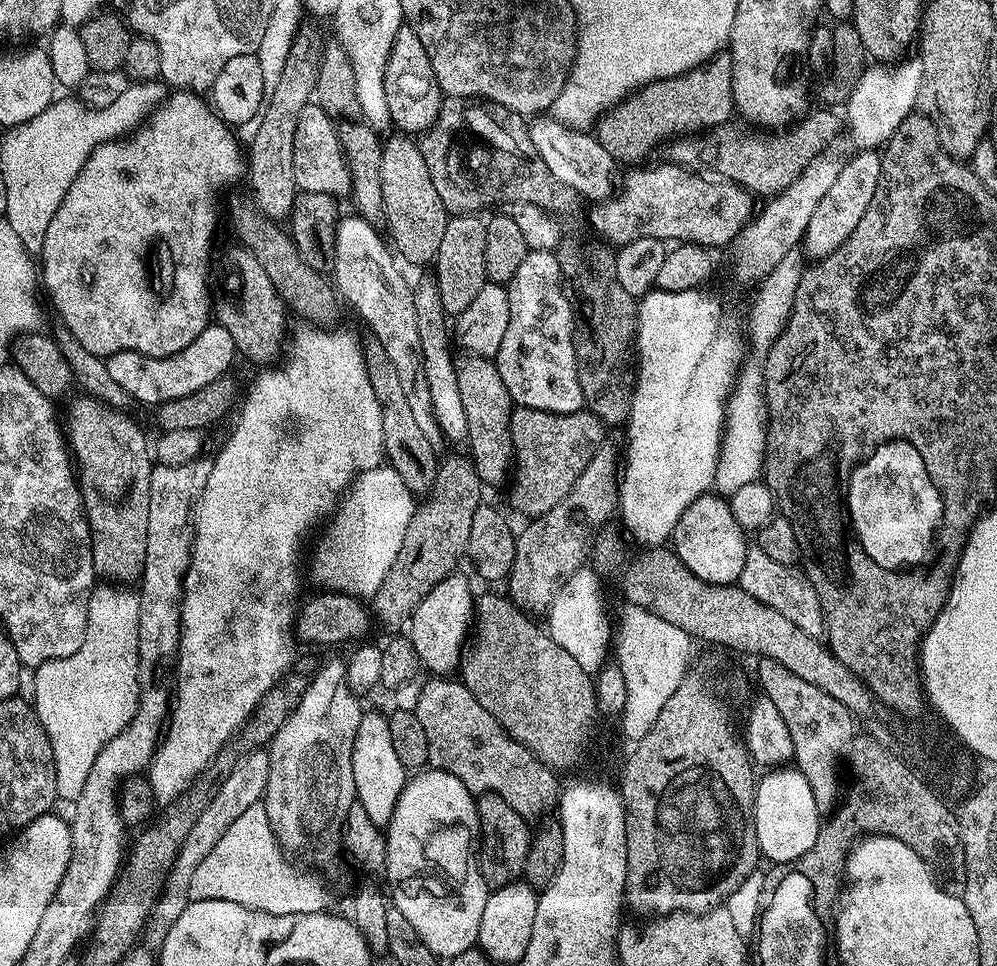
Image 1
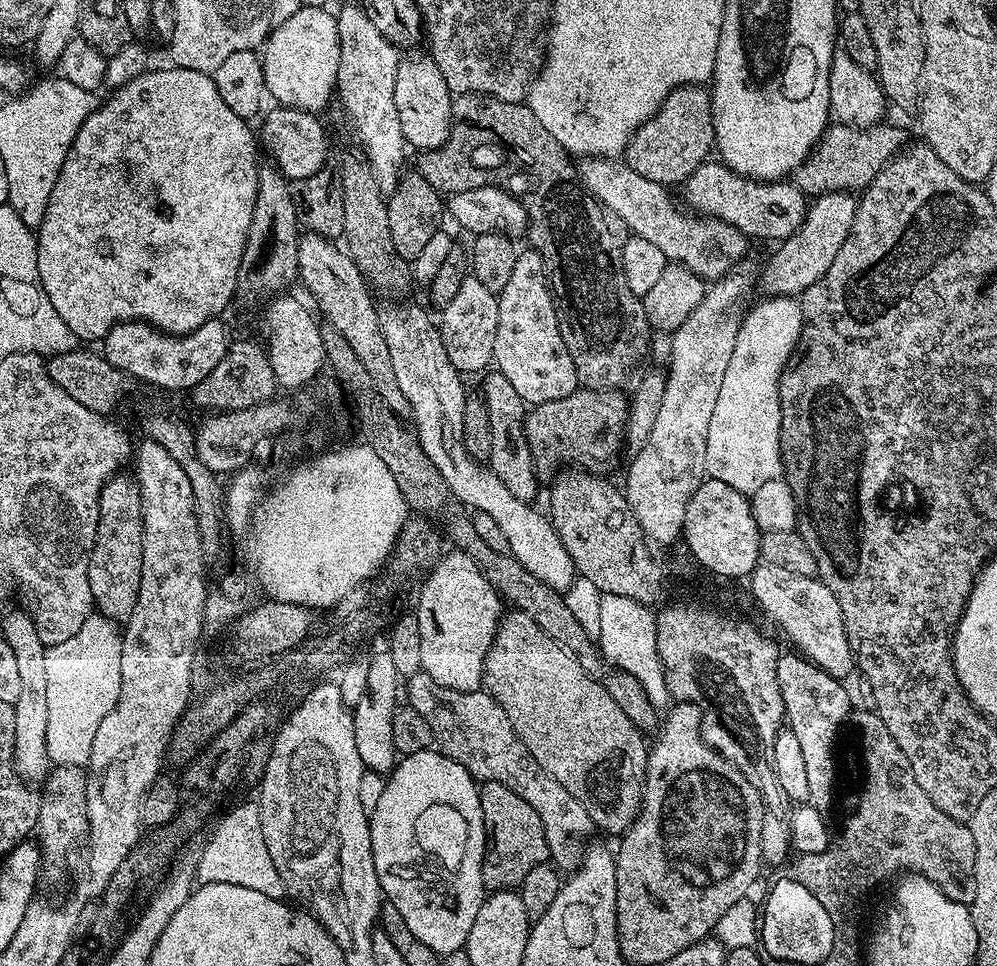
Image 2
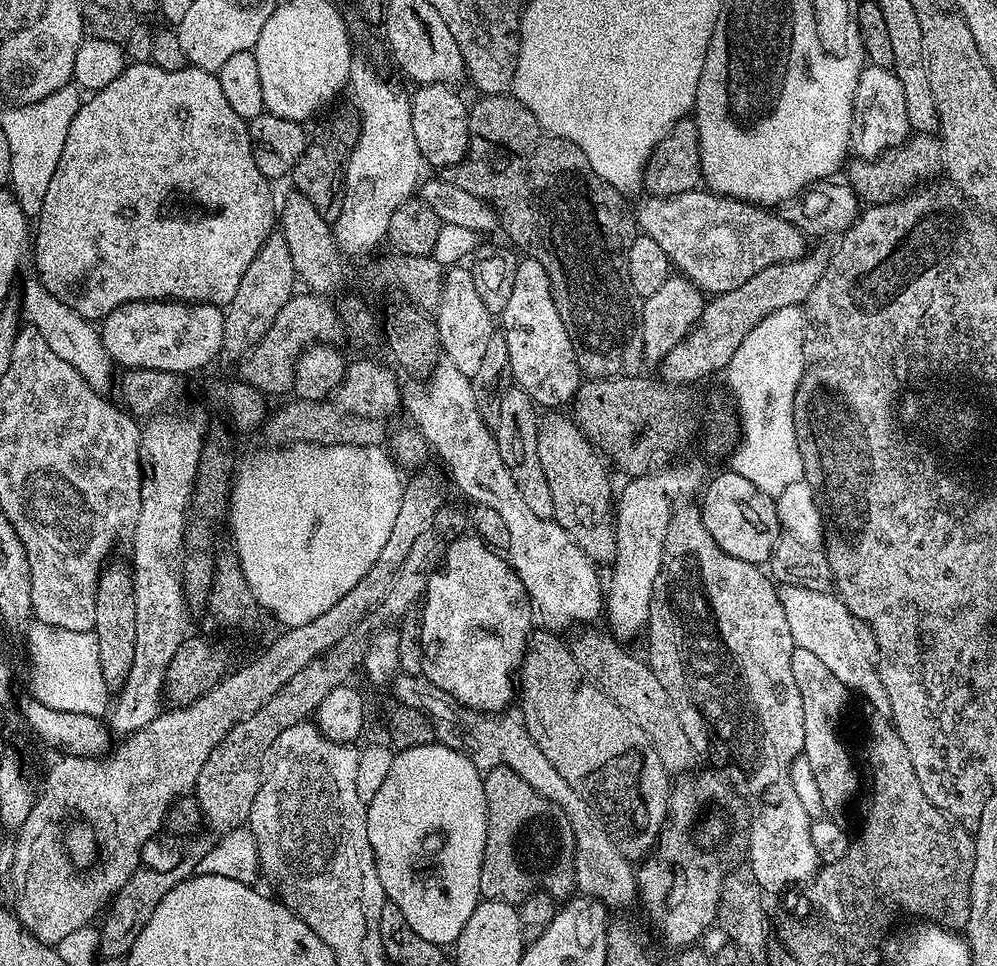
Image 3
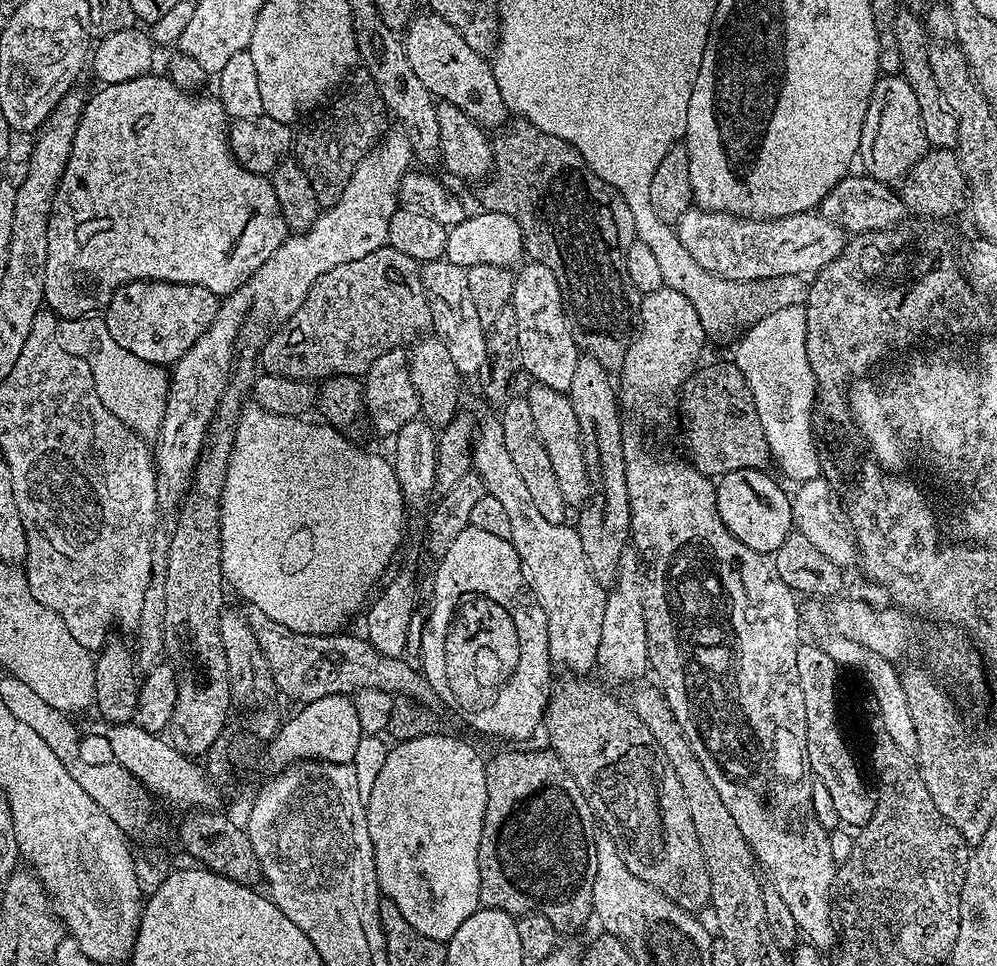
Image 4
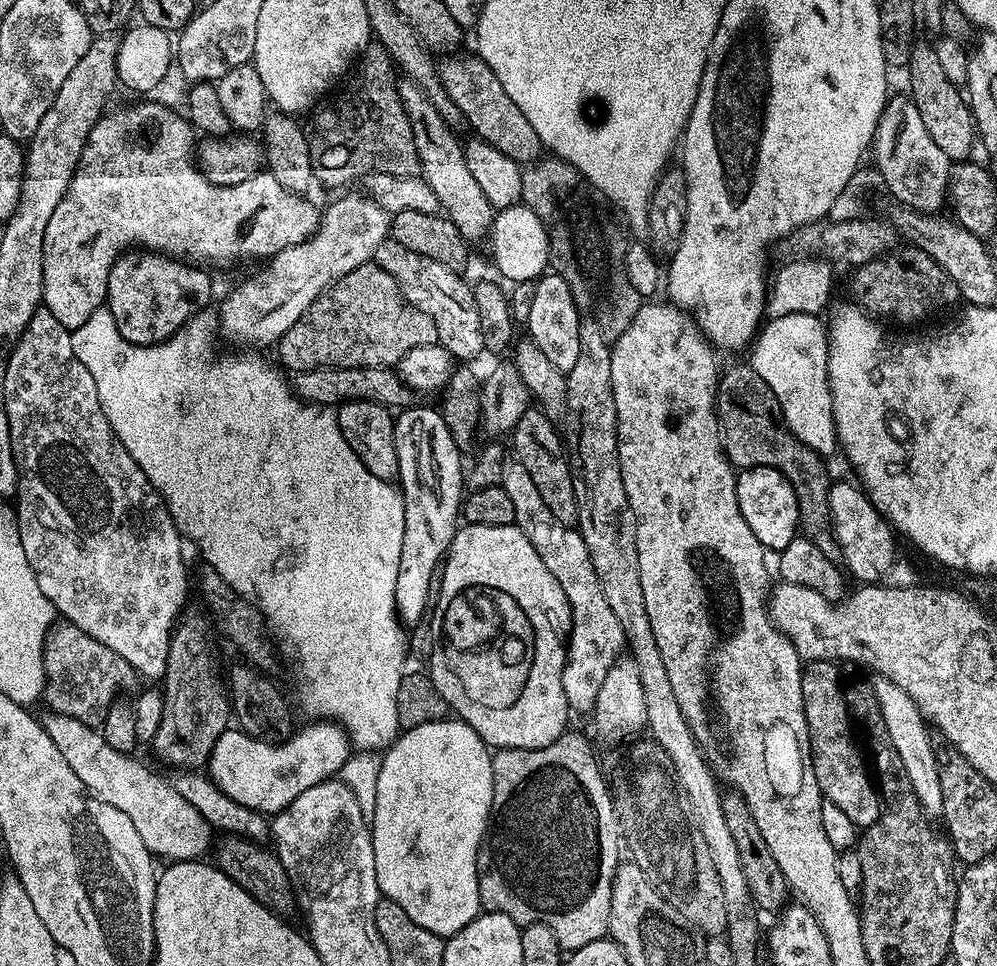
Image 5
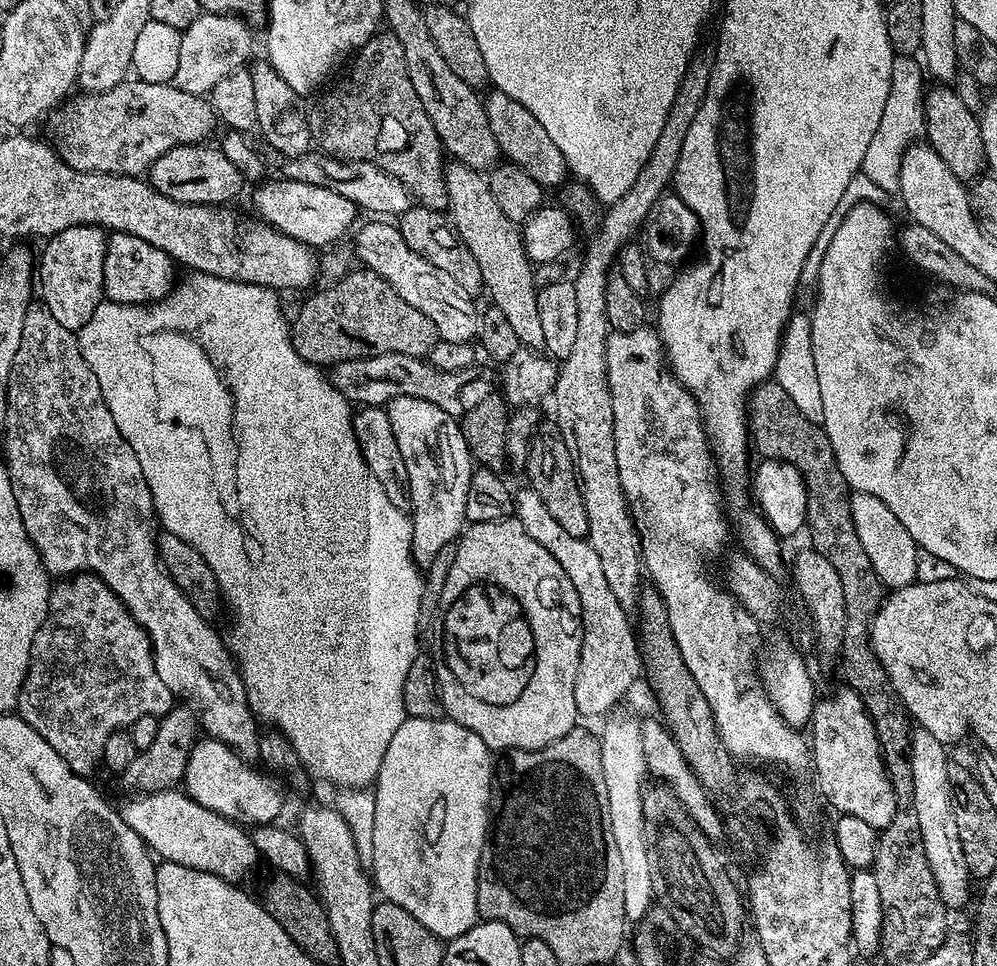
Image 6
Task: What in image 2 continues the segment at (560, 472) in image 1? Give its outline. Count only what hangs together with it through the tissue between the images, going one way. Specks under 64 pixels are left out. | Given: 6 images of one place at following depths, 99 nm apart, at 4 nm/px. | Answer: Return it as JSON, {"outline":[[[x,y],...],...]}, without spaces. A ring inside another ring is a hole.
{"outline":[[[580,388],[566,398],[554,398],[554,402],[542,402],[529,407],[524,417],[524,433],[530,446],[537,477],[555,477],[565,466],[596,466],[592,464],[610,463],[619,454],[620,444],[622,448],[626,440],[629,401],[629,397],[619,390]]]}

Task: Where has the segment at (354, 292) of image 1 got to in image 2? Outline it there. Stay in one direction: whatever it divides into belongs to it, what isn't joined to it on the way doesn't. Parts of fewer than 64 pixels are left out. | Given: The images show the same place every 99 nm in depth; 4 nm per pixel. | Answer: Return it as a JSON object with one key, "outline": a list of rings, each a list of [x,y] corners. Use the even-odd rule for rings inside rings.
{"outline":[[[383,304],[377,307],[378,326],[382,326],[382,335],[386,338],[386,346],[390,349],[390,363],[394,365],[394,375],[398,378],[398,390],[406,394],[406,402],[410,402],[410,420],[416,423],[414,433],[419,440],[426,457],[438,468],[442,478],[449,484],[450,491],[469,509],[478,512],[488,512],[494,522],[498,522],[502,534],[506,534],[508,552],[534,578],[546,582],[554,591],[564,594],[578,577],[574,562],[570,554],[566,554],[566,546],[562,546],[562,538],[558,538],[556,528],[551,519],[543,511],[535,512],[531,503],[514,498],[506,486],[502,486],[502,480],[498,474],[492,472],[491,467],[479,464],[468,453],[464,445],[464,384],[461,373],[450,362],[450,358],[444,349],[444,343],[440,337],[439,327],[416,304]]]}

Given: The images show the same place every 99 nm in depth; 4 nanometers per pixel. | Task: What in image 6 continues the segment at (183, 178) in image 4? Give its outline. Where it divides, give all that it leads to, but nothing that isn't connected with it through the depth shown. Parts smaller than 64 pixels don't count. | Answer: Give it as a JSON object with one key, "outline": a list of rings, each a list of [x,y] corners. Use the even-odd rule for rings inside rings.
{"outline":[[[280,178],[277,184],[268,183],[261,183],[257,187],[261,188],[256,192],[255,215],[263,223],[271,224],[282,234],[307,244],[309,248],[327,249],[331,240],[338,239],[348,227],[353,227],[352,219],[358,215],[356,205],[342,198],[334,190],[287,178]],[[79,224],[70,230],[62,230],[47,241],[44,253],[38,256],[38,296],[43,307],[54,314],[54,322],[66,326],[66,330],[79,333],[105,299],[104,259],[106,258],[105,229],[95,224]]]}

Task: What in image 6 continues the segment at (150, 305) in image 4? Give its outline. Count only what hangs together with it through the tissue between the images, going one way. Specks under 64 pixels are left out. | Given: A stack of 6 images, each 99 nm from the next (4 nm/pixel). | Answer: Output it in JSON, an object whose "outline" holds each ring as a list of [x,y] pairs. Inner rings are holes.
{"outline":[[[112,232],[107,237],[106,258],[104,259],[104,295],[114,304],[155,304],[158,300],[166,300],[169,292],[177,283],[177,265],[171,256],[167,256],[158,246],[150,246],[150,242],[138,238],[134,234]]]}

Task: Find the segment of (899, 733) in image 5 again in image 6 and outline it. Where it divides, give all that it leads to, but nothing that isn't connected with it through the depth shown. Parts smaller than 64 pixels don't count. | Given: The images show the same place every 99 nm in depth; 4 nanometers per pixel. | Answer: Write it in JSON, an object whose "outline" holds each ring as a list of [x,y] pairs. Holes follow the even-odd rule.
{"outline":[[[913,727],[910,735],[912,741],[908,747],[908,757],[910,774],[914,774],[912,808],[918,814],[918,830],[922,834],[922,846],[926,850],[926,862],[930,862],[930,874],[934,874],[942,902],[949,910],[956,910],[968,900],[970,877],[966,858],[962,855],[962,842],[958,842],[958,822],[954,822],[952,787],[948,776],[949,749],[925,728]]]}

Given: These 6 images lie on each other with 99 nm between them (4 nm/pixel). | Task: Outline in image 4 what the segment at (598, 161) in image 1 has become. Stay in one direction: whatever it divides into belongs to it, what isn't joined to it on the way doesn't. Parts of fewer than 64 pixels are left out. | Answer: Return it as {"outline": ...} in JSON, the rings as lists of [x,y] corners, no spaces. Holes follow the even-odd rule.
{"outline":[[[691,208],[677,221],[684,248],[702,268],[730,280],[813,276],[840,256],[848,236],[844,228],[817,211],[778,217],[747,217]]]}

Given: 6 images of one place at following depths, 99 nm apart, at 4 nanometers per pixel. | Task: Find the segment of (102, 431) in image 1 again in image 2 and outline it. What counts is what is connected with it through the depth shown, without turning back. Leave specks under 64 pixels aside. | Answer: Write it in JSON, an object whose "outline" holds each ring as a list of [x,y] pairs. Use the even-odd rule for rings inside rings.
{"outline":[[[117,474],[104,483],[100,495],[100,517],[96,531],[96,544],[92,547],[88,563],[90,594],[95,611],[117,622],[132,617],[134,602],[142,586],[142,502],[140,486],[131,475]]]}

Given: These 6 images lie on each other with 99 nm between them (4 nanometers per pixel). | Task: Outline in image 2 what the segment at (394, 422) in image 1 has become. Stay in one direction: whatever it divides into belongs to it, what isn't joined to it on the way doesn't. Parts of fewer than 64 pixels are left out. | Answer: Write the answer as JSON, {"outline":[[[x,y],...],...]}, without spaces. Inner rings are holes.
{"outline":[[[305,231],[298,242],[298,270],[299,283],[308,287],[309,294],[324,311],[324,320],[346,338],[348,345],[354,350],[355,357],[370,374],[383,402],[396,416],[407,417],[410,413],[410,402],[406,402],[406,394],[398,390],[398,378],[394,375],[394,365],[390,363],[390,349],[382,335],[382,326],[378,326],[377,301],[372,301],[374,296],[370,291],[370,285],[351,256],[339,243]]]}

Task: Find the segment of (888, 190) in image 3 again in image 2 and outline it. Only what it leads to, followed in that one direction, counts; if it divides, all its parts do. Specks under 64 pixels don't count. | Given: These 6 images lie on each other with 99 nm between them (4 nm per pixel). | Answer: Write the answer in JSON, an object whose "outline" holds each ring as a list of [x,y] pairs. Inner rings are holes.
{"outline":[[[839,122],[829,123],[828,128],[822,134],[822,138],[816,143],[811,154],[806,157],[801,164],[796,167],[794,173],[794,183],[800,188],[804,195],[809,198],[825,196],[828,192],[850,192],[859,193],[867,189],[870,182],[874,182],[876,175],[883,170],[890,161],[903,152],[909,143],[910,137],[904,128],[895,128],[892,124],[880,122],[875,127],[852,128]]]}

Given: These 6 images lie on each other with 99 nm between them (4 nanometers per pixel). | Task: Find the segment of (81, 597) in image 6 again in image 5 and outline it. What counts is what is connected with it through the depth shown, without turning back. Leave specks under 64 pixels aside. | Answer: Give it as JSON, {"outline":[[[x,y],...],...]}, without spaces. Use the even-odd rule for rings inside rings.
{"outline":[[[67,622],[53,623],[48,629],[47,636],[44,637],[44,695],[43,703],[48,703],[47,707],[58,714],[66,714],[70,718],[78,718],[78,722],[91,724],[93,726],[103,725],[108,707],[121,695],[127,688],[132,688],[138,681],[138,674],[122,658],[102,642],[90,638],[78,626]]]}

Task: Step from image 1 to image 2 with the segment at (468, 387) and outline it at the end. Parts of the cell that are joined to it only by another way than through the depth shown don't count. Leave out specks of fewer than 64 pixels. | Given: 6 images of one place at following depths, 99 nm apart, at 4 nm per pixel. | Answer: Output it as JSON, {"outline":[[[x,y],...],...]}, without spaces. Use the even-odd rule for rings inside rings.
{"outline":[[[492,370],[484,378],[484,408],[488,411],[487,463],[492,472],[502,480],[502,486],[506,486],[510,494],[514,494],[514,498],[525,502],[535,501],[538,477],[524,433],[525,402],[502,373]]]}

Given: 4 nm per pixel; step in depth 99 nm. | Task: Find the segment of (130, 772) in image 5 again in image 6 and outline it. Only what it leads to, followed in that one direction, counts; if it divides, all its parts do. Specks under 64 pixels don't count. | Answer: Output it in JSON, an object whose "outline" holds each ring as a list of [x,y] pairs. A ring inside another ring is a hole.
{"outline":[[[183,790],[136,794],[128,798],[124,805],[119,805],[118,811],[126,822],[126,826],[130,826],[130,830],[134,830],[134,834],[138,834],[138,838],[142,838],[161,861],[169,864],[209,872],[218,878],[227,880],[229,884],[239,885],[240,879],[247,872],[254,871],[256,863],[261,863],[260,851],[254,846],[251,835],[247,831],[243,832],[239,828],[241,825],[235,819],[233,819],[234,821],[228,820],[232,818],[229,818],[225,813],[215,812],[212,808],[194,802],[192,797]]]}

